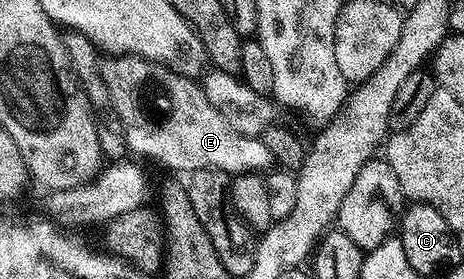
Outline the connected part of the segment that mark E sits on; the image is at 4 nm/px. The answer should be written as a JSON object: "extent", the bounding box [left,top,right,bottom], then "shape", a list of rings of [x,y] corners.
{"extent":[100,55,271,177],"shape":[[[110,55],[101,60],[100,66],[110,106],[131,156],[142,161],[151,159],[170,171],[212,169],[231,177],[249,171],[262,173],[271,166],[268,145],[262,138],[241,135],[210,104],[195,80],[135,55]]]}

